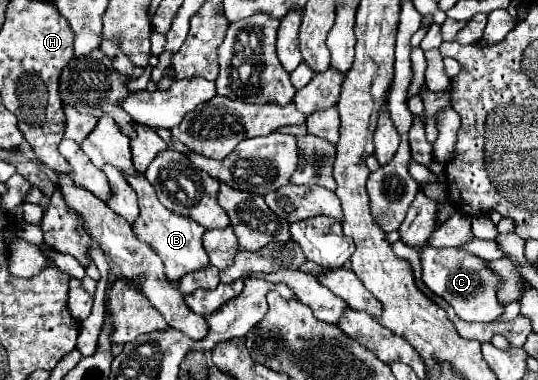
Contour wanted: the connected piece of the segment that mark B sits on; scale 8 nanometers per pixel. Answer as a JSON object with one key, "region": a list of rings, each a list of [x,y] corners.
{"region":[[[127,176],[125,180],[137,192],[139,208],[141,208],[141,216],[139,216],[137,224],[133,224],[133,232],[137,234],[137,238],[141,242],[149,244],[163,258],[167,280],[169,282],[177,282],[179,278],[183,278],[189,272],[207,268],[209,266],[209,256],[207,256],[207,252],[203,248],[205,228],[199,222],[195,222],[193,218],[189,218],[189,216],[179,216],[179,214],[167,210],[159,202],[159,198],[155,194],[155,188],[143,176]]]}

